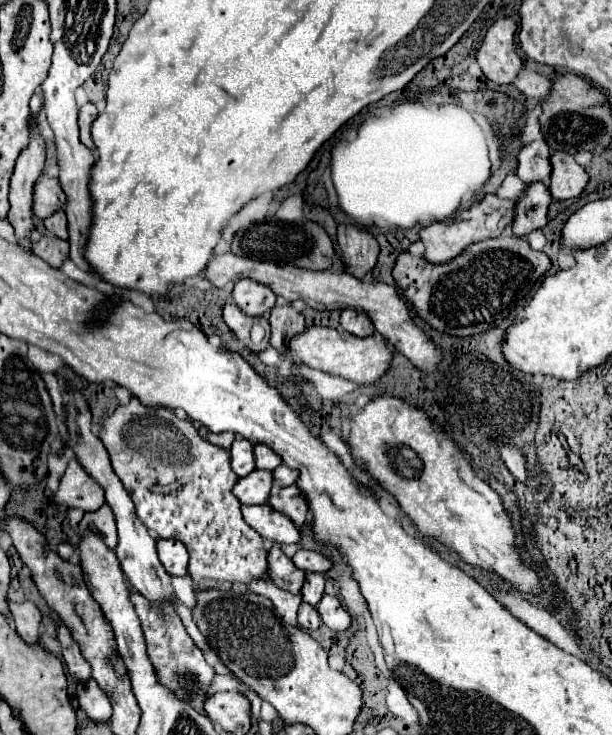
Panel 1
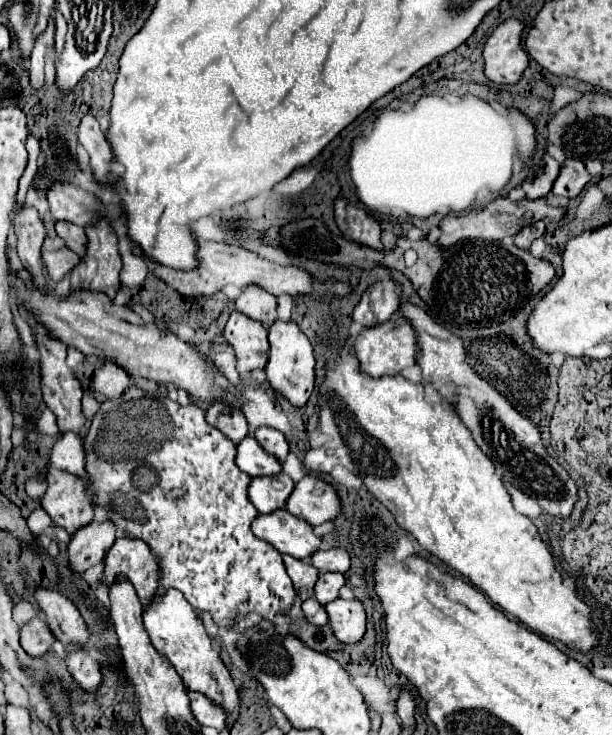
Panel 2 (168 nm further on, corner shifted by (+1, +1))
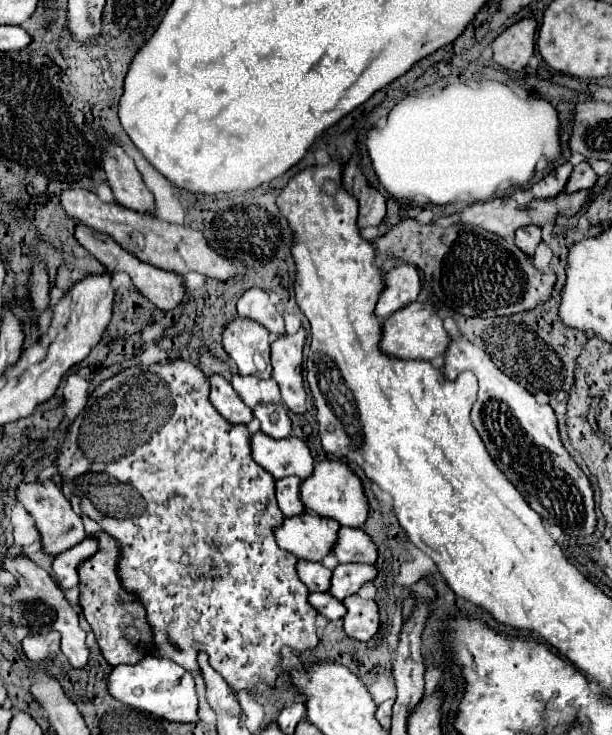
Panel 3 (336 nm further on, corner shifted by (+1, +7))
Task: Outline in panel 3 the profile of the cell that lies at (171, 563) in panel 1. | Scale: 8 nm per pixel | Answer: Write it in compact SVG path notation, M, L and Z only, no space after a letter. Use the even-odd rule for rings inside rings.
M95 532L93 538L99 540L99 550L79 566L81 612L87 618L91 630L97 638L103 658L111 666L137 664L147 654L143 650L135 650L137 648L135 636L141 634L143 646L149 646L149 630L147 630L149 626L145 624L145 610L141 608L141 604L137 604L137 600L133 600L133 596L129 596L121 588L121 584L117 580L117 570L115 570L117 568L117 542L105 532Z

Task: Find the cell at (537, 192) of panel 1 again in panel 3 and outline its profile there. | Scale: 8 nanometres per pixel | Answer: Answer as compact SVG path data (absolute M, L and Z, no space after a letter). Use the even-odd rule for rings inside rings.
M525 226L515 232L515 246L521 248L527 256L535 254L539 242L541 242L541 228L537 226Z

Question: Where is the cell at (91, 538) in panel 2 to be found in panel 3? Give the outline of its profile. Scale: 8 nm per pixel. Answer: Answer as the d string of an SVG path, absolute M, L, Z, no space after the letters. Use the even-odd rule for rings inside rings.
M87 536L81 544L65 550L63 554L57 554L53 558L51 576L59 588L69 590L69 588L77 586L77 564L81 564L81 560L87 560L87 556L91 556L93 550L97 550L97 540Z

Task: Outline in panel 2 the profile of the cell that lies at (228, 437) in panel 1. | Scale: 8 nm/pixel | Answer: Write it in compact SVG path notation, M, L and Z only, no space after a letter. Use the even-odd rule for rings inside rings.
M209 406L207 422L223 432L233 444L239 444L247 436L247 420L239 410L233 410L233 414L221 414L221 406Z

